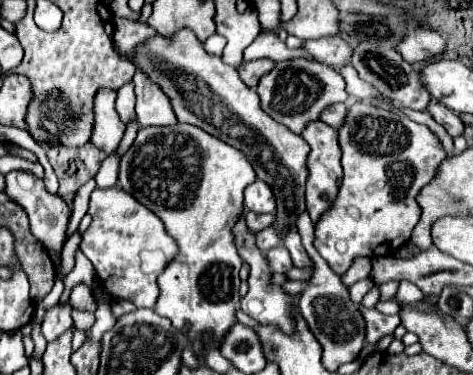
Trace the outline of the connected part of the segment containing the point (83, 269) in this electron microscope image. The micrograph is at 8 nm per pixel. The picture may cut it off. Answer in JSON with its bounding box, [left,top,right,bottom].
[60,251,96,301]

